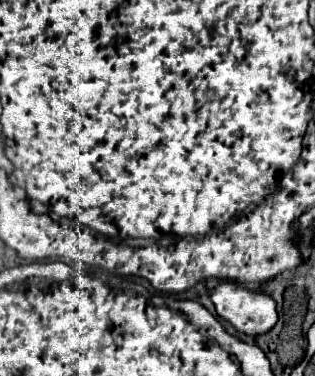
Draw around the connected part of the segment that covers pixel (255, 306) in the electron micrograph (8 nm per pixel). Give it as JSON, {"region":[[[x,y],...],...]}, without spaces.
{"region":[[[220,283],[212,293],[218,317],[232,323],[232,327],[246,335],[268,333],[276,321],[276,303],[264,293],[250,293],[236,283]]]}

